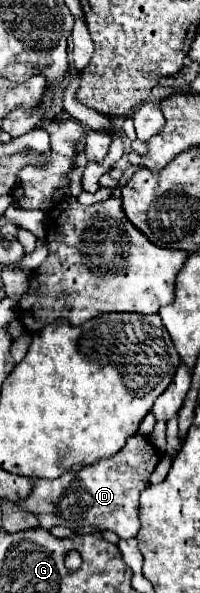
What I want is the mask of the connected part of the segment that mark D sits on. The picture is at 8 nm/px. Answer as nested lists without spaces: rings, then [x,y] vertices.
[[[134,435],[128,439],[124,449],[110,459],[100,459],[86,467],[86,483],[82,483],[80,473],[68,471],[58,479],[32,479],[34,489],[28,499],[20,501],[18,507],[28,509],[38,515],[40,527],[50,529],[54,525],[62,527],[96,527],[98,531],[112,531],[120,539],[130,539],[138,535],[138,495],[146,489],[152,471],[162,459],[160,451],[146,439],[146,435]]]

